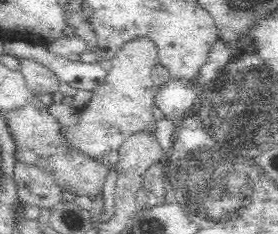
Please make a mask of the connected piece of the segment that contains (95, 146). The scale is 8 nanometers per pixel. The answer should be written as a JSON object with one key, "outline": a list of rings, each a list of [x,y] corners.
{"outline":[[[133,36],[123,46],[117,48],[117,60],[113,60],[113,68],[109,70],[109,80],[101,88],[94,91],[88,107],[82,109],[82,121],[70,129],[62,127],[66,137],[85,154],[104,159],[111,150],[118,150],[131,133],[154,126],[152,107],[154,106],[151,88],[151,68],[157,64],[157,44],[152,38]]]}

